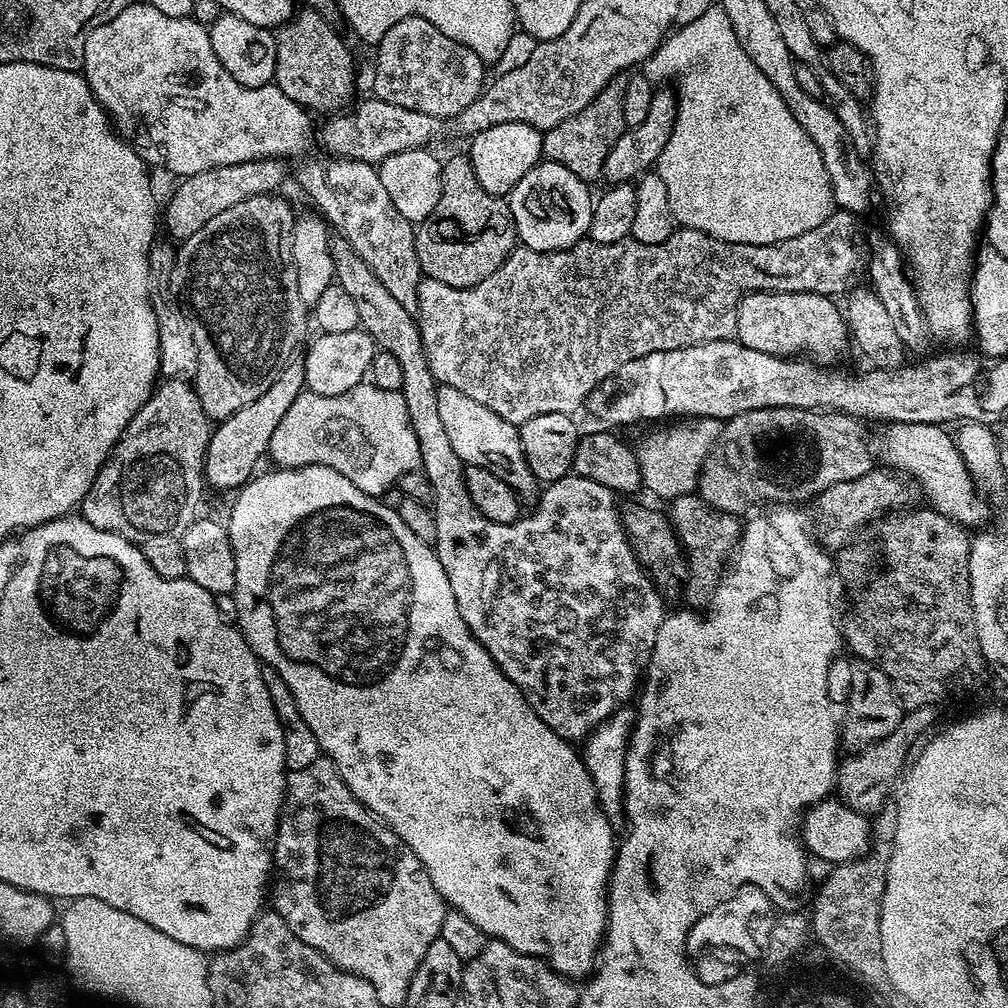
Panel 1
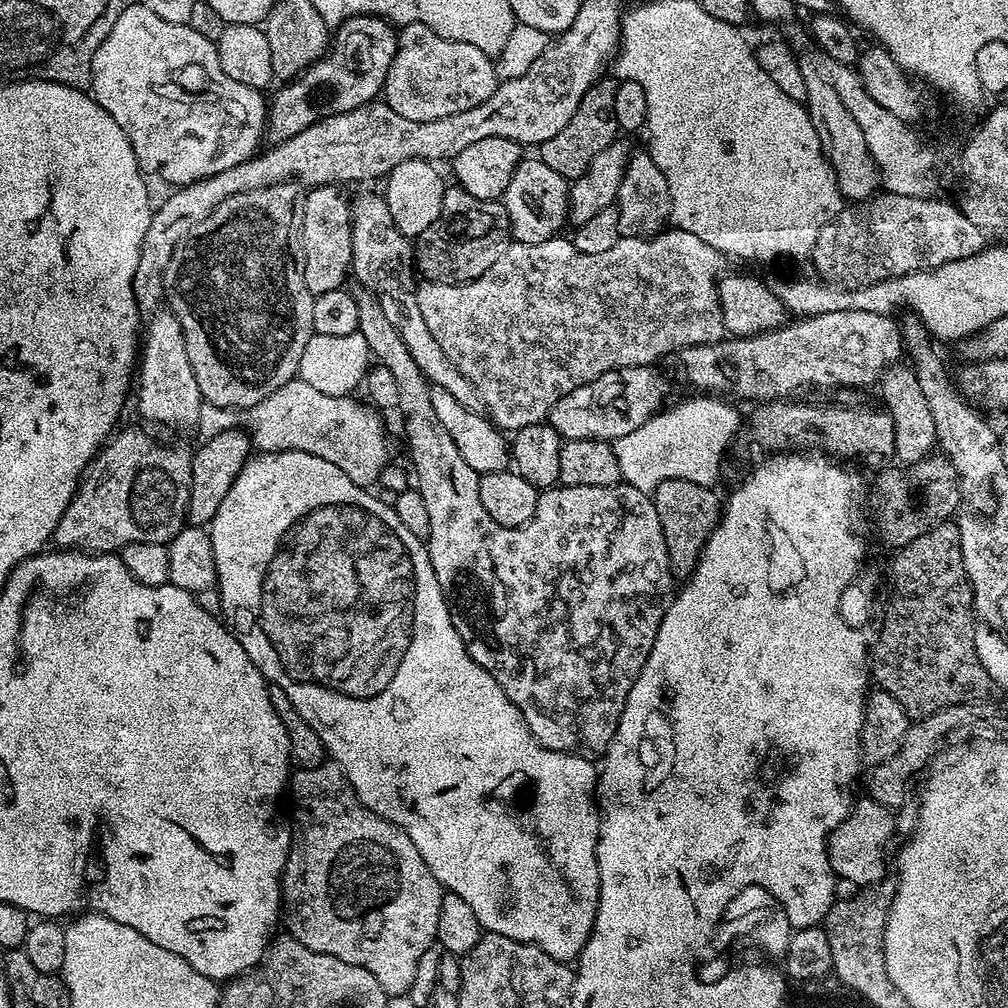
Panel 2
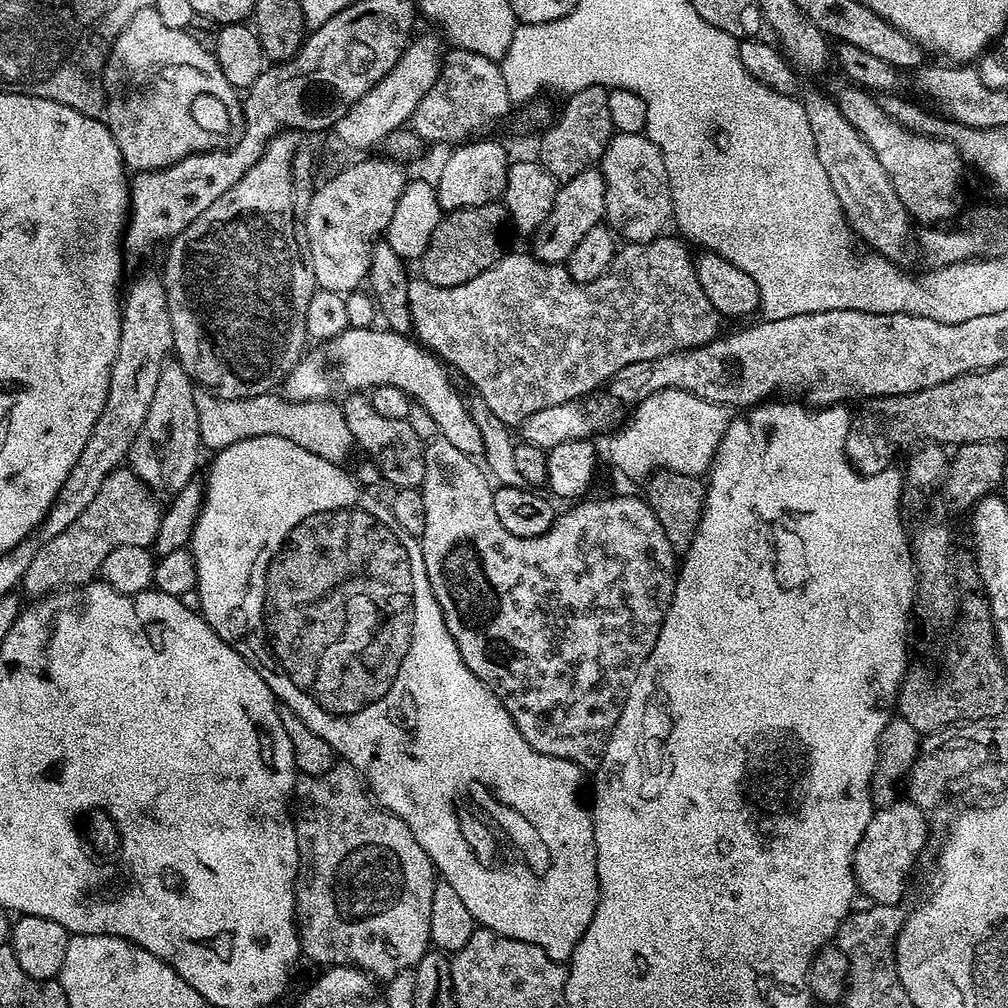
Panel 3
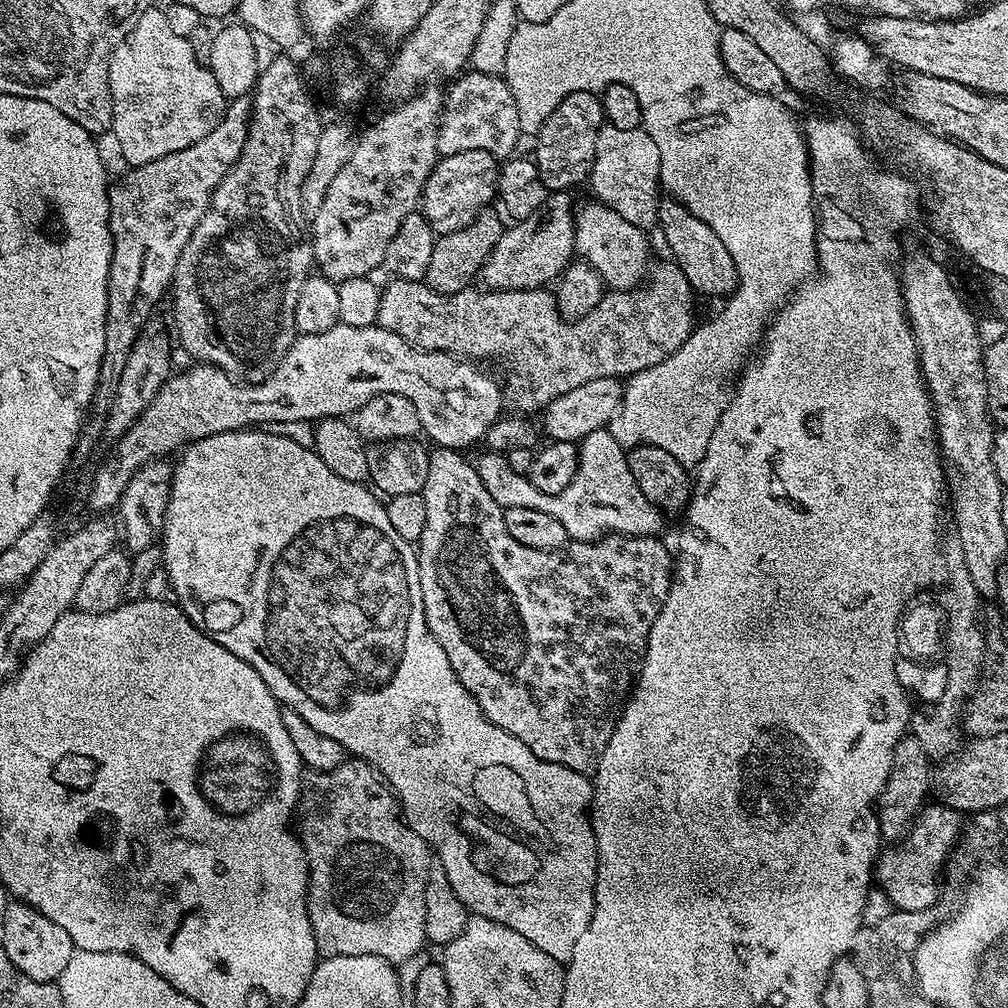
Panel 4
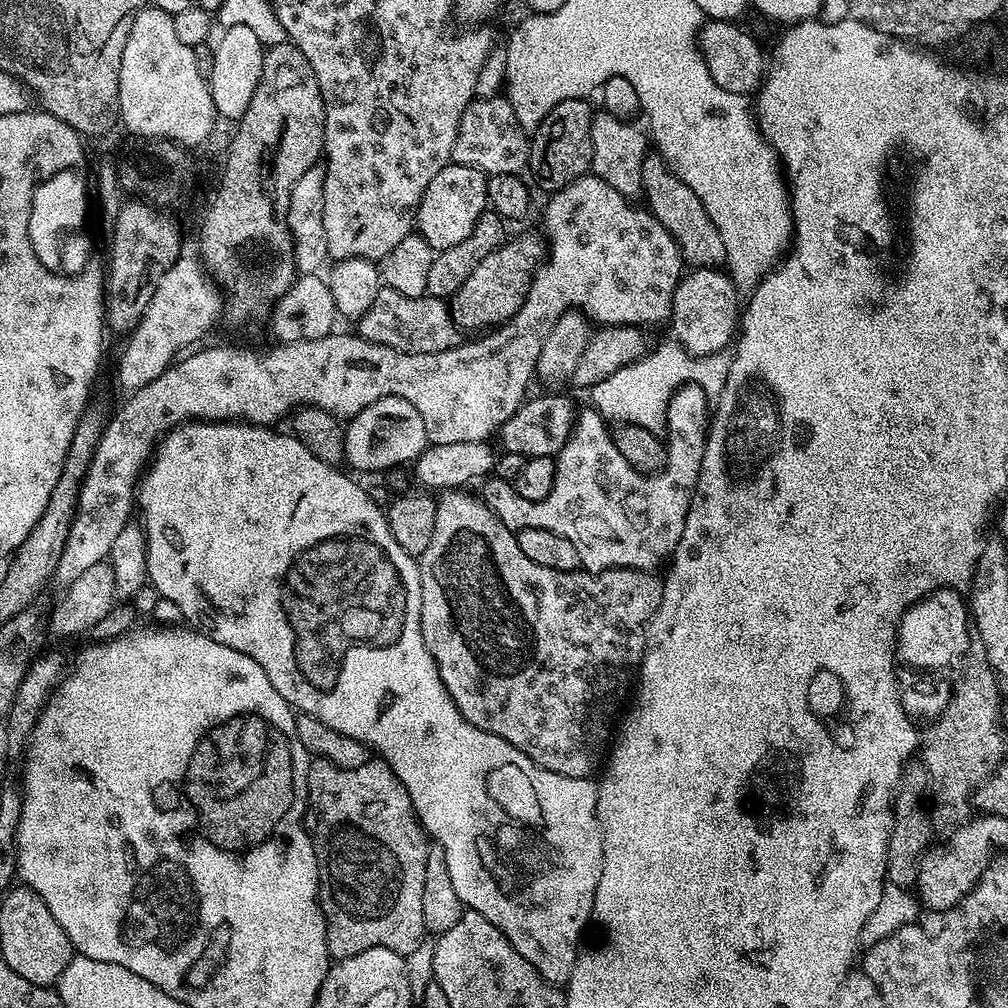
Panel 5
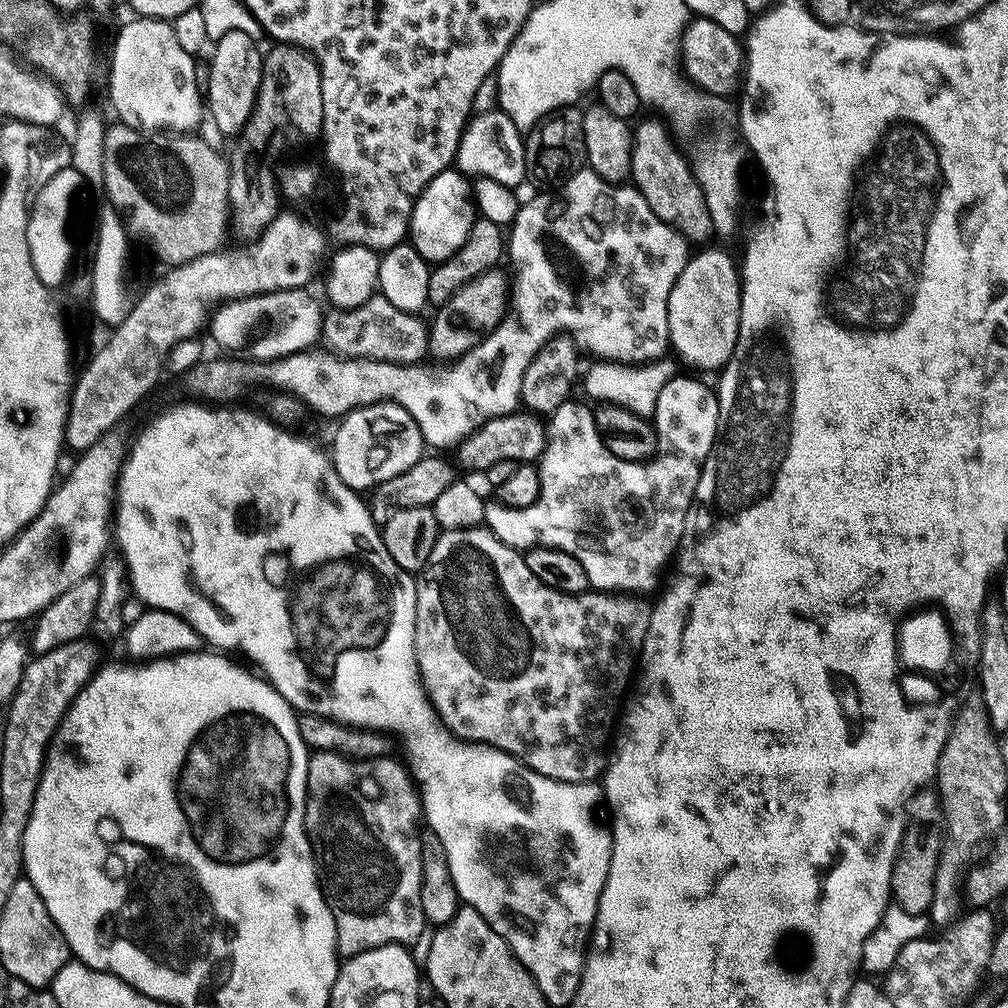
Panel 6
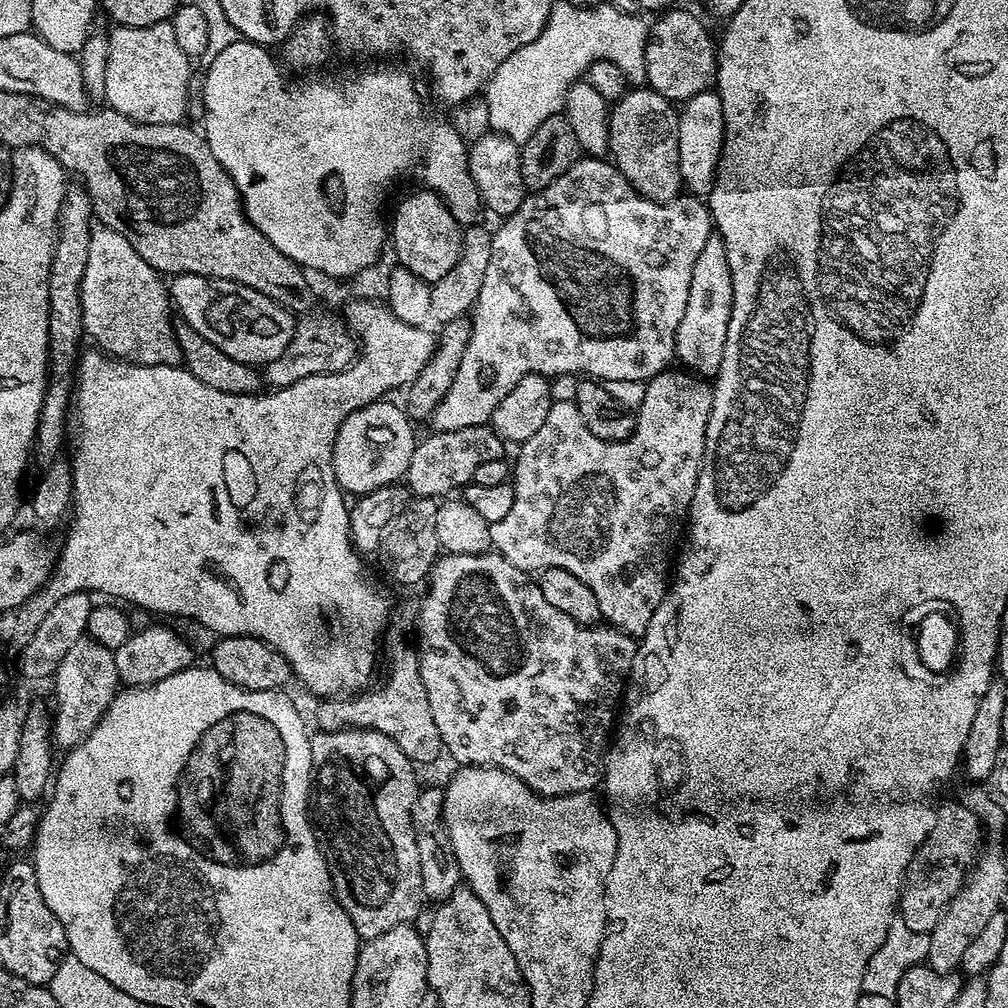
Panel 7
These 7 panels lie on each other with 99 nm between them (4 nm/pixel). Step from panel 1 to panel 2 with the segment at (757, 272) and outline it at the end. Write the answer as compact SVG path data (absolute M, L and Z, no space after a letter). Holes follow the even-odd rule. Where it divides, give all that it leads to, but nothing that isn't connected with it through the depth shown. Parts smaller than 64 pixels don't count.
M881 191L870 200L841 207L839 214L822 226L816 239L816 247L811 255L811 259L816 260L815 275L825 284L838 288L865 288L879 280L889 280L892 276L929 272L932 268L981 252L986 246L985 233L980 232L978 226L974 226L974 222L970 222L970 218L966 218L966 214L955 203L947 204L940 199L899 196ZM672 226L647 238L621 236L618 242L614 242L614 246L610 246L610 250L605 250L602 254L586 254L576 249L571 239L563 240L562 237L563 235L557 234L542 242L517 240L509 244L506 254L502 254L502 258L498 258L498 262L494 262L494 266L490 266L490 270L486 270L486 274L482 274L477 280L468 280L464 284L439 284L433 280L424 280L416 285L418 310L422 310L422 318L426 321L430 334L434 334L434 342L438 342L438 346L446 350L446 358L450 358L450 362L454 362L454 366L458 366L458 370L466 374L474 390L478 390L487 415L501 430L515 430L547 421L548 414L558 402L558 398L570 394L570 390L578 390L578 386L586 386L586 382L610 370L633 368L643 364L652 366L657 363L655 360L660 360L671 352L673 355L690 346L717 344L726 336L722 322L722 306L716 289L725 271L726 257L714 250L714 246L706 246L702 238Z

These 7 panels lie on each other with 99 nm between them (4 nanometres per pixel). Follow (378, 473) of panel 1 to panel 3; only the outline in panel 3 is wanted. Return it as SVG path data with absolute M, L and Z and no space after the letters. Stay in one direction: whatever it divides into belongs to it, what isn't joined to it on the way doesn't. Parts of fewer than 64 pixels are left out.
M204 389L195 391L200 443L212 452L224 449L252 437L280 437L295 442L302 449L310 450L332 463L345 463L354 438L350 434L341 407L327 400L289 400L279 395L251 396L248 399L219 399Z

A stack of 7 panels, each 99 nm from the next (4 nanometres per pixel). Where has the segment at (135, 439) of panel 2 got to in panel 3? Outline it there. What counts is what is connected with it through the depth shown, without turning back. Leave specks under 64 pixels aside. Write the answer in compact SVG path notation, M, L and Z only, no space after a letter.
M128 466L115 468L114 471L102 482L102 487L98 489L98 494L94 494L94 502L58 534L58 538L50 538L43 541L34 554L34 562L30 562L30 570L26 570L23 591L28 591L32 598L39 598L47 593L55 592L61 586L79 586L87 584L99 573L102 562L106 562L106 557L113 550L118 550L118 546L142 546L148 548L155 542L158 534L160 519L162 515L162 504L155 500L153 489L139 479Z

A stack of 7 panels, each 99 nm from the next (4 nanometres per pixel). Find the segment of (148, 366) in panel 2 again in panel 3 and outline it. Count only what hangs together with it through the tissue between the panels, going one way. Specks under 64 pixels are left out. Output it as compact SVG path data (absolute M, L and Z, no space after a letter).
M178 362L166 364L162 370L162 375L158 380L157 389L154 390L154 399L150 404L150 411L143 422L142 430L139 431L134 445L128 452L128 466L137 477L149 488L158 491L166 490L169 494L178 493L186 484L195 479L197 468L200 462L200 452L202 445L199 436L198 414L195 404L196 386L192 379L186 374L183 367Z

